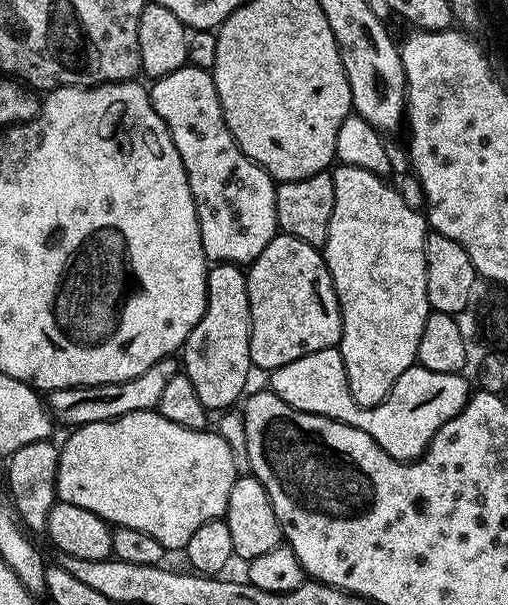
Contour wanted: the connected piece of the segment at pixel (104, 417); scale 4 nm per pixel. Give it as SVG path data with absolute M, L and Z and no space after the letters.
M177 358L161 359L152 365L140 377L132 377L123 383L105 383L104 385L92 385L91 387L65 387L62 391L52 391L48 395L48 406L51 415L59 424L67 423L67 428L83 427L85 423L96 421L108 421L119 419L128 413L137 411L152 411L157 408L160 396L168 381L179 374L180 363Z

